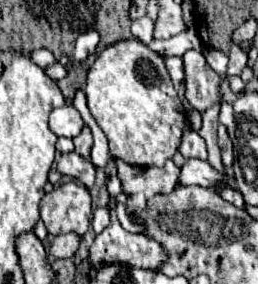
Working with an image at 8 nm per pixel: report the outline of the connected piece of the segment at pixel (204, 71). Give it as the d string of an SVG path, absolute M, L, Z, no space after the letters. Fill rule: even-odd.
M196 49L184 53L184 71L186 71L186 99L196 111L206 111L220 101L220 75L212 71L204 55Z

